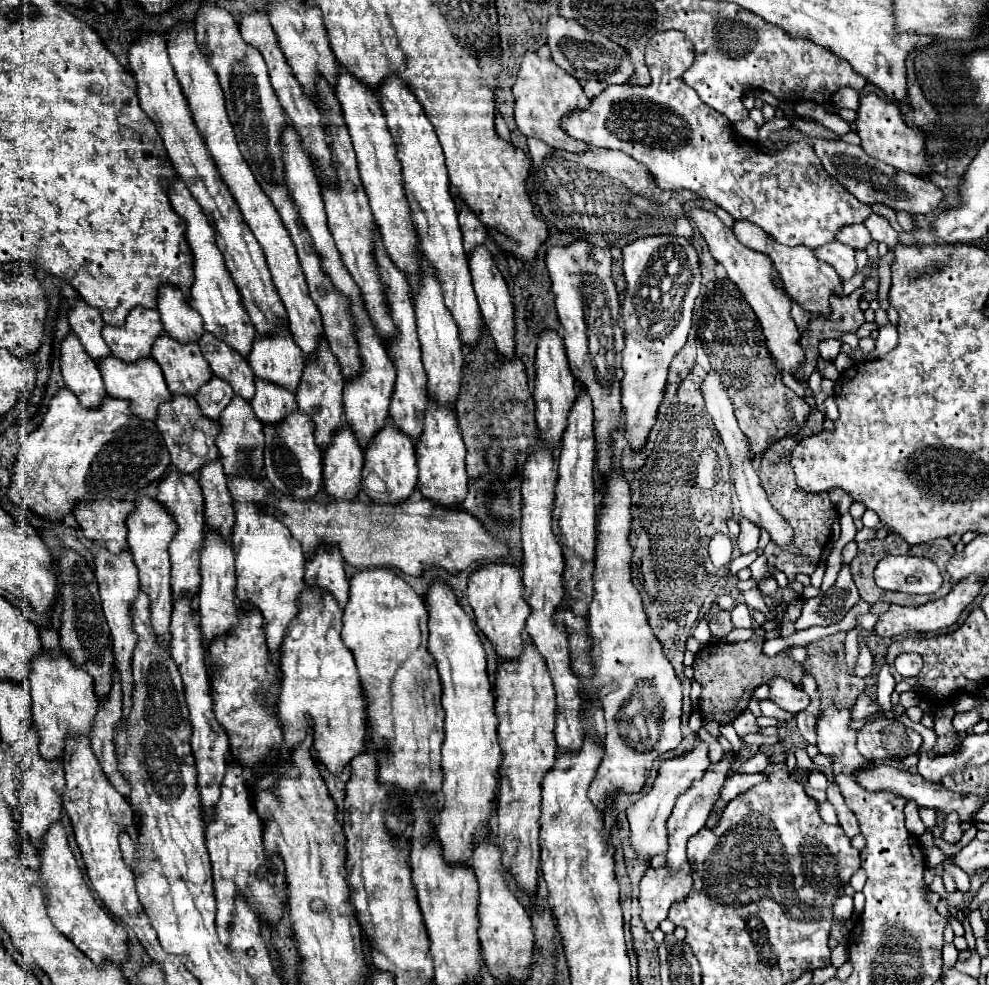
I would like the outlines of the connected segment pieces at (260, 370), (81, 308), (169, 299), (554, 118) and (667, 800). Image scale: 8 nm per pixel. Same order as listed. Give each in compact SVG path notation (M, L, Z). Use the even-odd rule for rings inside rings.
M276 325L274 333L256 335L248 363L256 377L270 379L272 383L282 383L294 391L298 379L302 377L304 353L294 343L290 329L286 325Z
M80 297L74 299L74 303L68 309L68 321L72 331L78 335L80 343L84 345L86 353L92 359L102 359L110 355L110 349L102 337L102 315L98 309L88 307Z
M162 285L158 291L158 311L164 323L164 331L174 339L198 341L204 333L202 317L192 309L176 285Z
M532 51L524 53L512 93L514 93L514 119L522 135L536 137L554 149L566 149L566 151L584 149L584 143L566 135L560 129L558 121L560 121L560 115L566 115L568 111L578 109L578 107L586 107L590 99L584 95L580 83L572 75L562 71L552 59L540 59Z
M700 741L692 751L680 755L680 757L674 757L674 759L668 759L662 763L660 767L660 775L656 777L654 781L654 787L648 795L640 797L632 807L626 809L626 815L628 815L628 823L630 823L630 829L632 829L632 837L630 837L630 843L632 843L632 849L636 851L636 855L640 859L650 859L654 855L660 855L660 853L666 853L668 851L668 831L666 831L666 821L674 809L674 803L676 799L686 793L690 789L690 785L698 779L704 777L706 769L710 767L710 759L708 759L708 743Z

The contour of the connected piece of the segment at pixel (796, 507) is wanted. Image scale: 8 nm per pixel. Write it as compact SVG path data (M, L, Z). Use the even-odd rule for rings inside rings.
M812 409L808 419L806 419L804 427L800 427L800 431L796 435L784 435L780 441L772 443L768 447L768 451L764 451L762 455L762 467L760 467L760 481L762 487L768 493L768 499L772 503L772 507L786 519L786 523L792 527L794 531L794 539L792 545L784 551L780 545L776 545L774 541L768 543L768 547L764 549L764 555L768 559L770 565L774 565L776 569L784 571L786 577L790 581L794 581L794 577L798 573L806 573L812 575L816 569L816 563L820 561L822 551L828 547L830 537L832 537L832 523L838 517L838 511L834 507L834 503L830 501L828 493L810 493L810 491L802 491L794 479L794 471L790 465L790 453L796 447L796 443L800 443L800 439L806 439L814 433L820 433L824 427L824 415L820 413L820 409Z

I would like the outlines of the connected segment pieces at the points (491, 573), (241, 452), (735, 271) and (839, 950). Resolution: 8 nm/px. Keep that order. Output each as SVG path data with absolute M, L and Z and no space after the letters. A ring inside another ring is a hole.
M506 561L486 563L468 577L468 603L474 609L474 617L482 633L492 641L500 659L514 659L522 651L524 621L530 613L530 605L524 601L522 573L516 565Z
M234 395L234 399L230 401L230 407L226 407L220 413L220 423L222 423L222 435L216 437L216 447L218 447L218 453L220 453L220 461L224 465L224 473L230 477L230 475L236 473L238 467L246 465L242 461L252 461L252 473L260 475L264 435L262 435L262 423L254 415L250 403L246 399L242 399L240 395Z
M692 207L690 209L690 219L696 223L700 235L706 239L712 257L724 265L728 277L736 283L736 287L742 291L742 295L746 297L746 301L750 303L750 307L754 309L762 331L766 335L766 343L770 353L782 363L782 369L794 373L794 369L804 361L804 351L798 345L798 327L790 317L790 299L784 291L778 291L772 283L772 261L766 253L760 251L752 251L748 247L744 247L736 235L732 233L730 227L726 227L712 211L700 209L700 207Z
M839 944L831 949L831 965L833 965L836 969L841 967L848 958L848 946Z

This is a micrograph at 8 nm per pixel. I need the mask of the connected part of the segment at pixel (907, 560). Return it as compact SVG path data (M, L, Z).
M886 557L876 567L876 581L882 589L904 593L932 593L932 583L940 589L942 575L926 557Z

